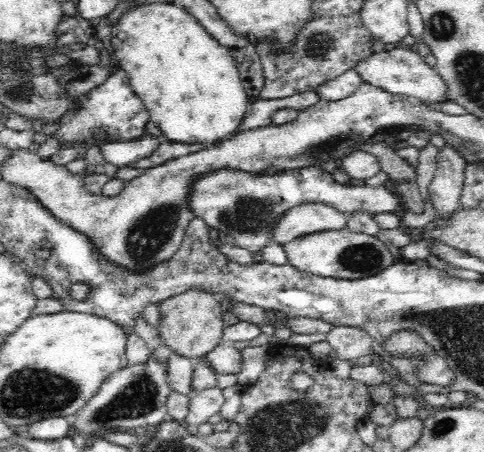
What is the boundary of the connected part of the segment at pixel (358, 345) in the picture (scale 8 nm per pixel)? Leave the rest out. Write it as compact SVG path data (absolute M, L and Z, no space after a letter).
M331 326L327 332L332 353L344 360L354 360L372 349L371 336L357 326Z

